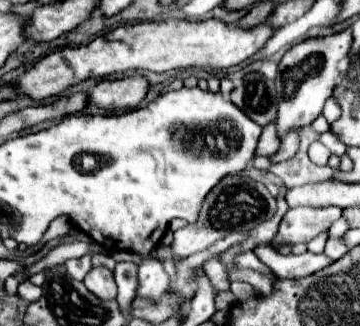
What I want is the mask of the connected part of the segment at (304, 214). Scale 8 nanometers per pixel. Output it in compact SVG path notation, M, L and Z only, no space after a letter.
M295 207L289 209L279 225L279 233L273 239L275 245L309 243L315 235L329 229L333 221L341 217L339 207Z

